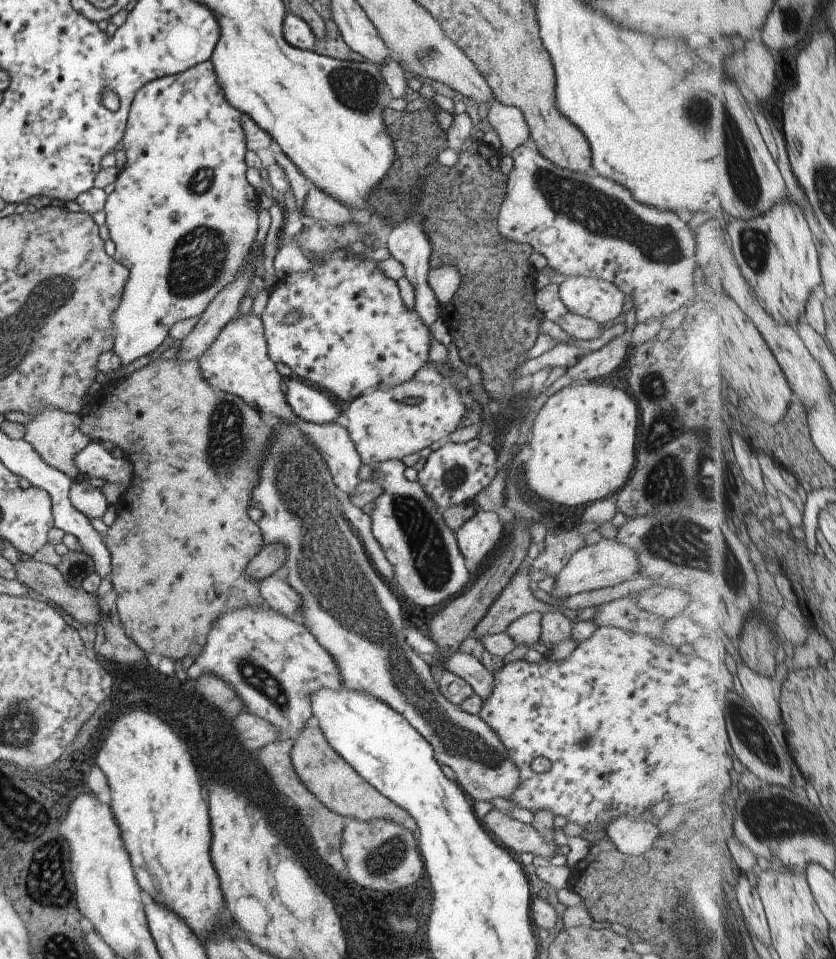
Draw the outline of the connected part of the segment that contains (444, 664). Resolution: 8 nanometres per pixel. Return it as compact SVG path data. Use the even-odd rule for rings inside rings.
M456 652L448 659L441 658L440 668L464 678L483 702L491 696L495 680L493 674L488 672L474 656Z

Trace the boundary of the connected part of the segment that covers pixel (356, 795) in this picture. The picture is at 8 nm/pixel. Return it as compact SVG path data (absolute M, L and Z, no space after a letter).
M304 728L295 738L290 754L293 768L300 781L322 802L331 812L360 821L385 819L408 828L416 834L416 822L406 810L399 808L392 800L384 797L376 788L356 773L326 741L319 728Z

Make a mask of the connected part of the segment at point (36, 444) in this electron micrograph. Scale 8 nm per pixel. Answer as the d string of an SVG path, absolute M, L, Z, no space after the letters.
M47 405L38 412L32 413L32 418L25 425L24 439L37 450L37 454L44 462L74 480L81 477L73 466L74 456L91 442L89 437L81 432L81 423L81 414L70 413L54 405Z

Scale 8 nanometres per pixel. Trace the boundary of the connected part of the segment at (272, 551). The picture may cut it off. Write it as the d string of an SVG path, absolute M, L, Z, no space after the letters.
M282 544L264 545L246 565L244 577L254 581L271 577L283 567L285 561L286 549Z

